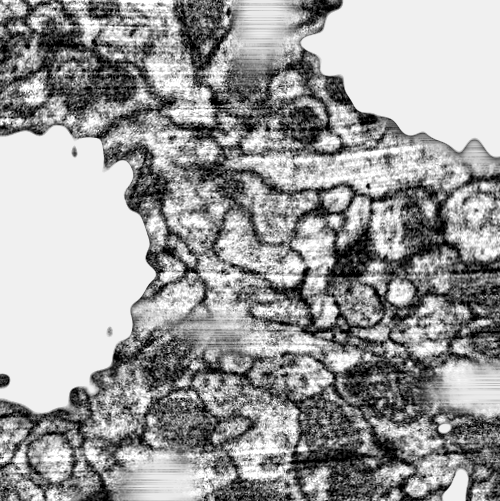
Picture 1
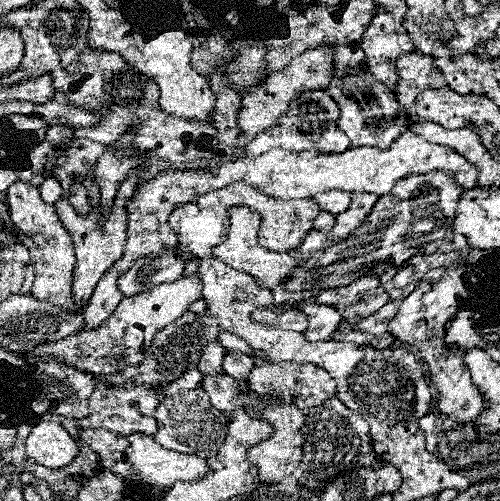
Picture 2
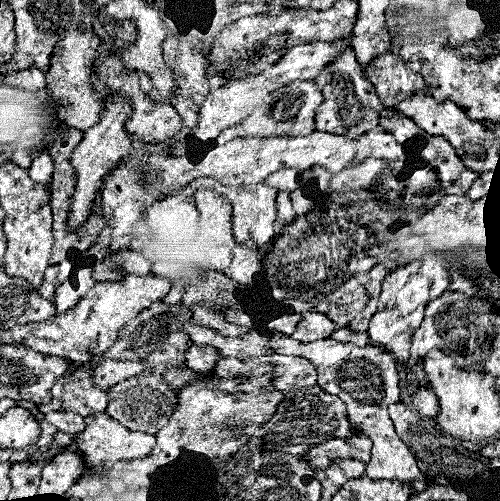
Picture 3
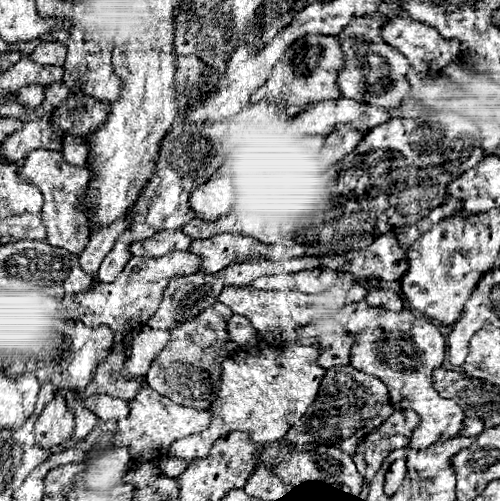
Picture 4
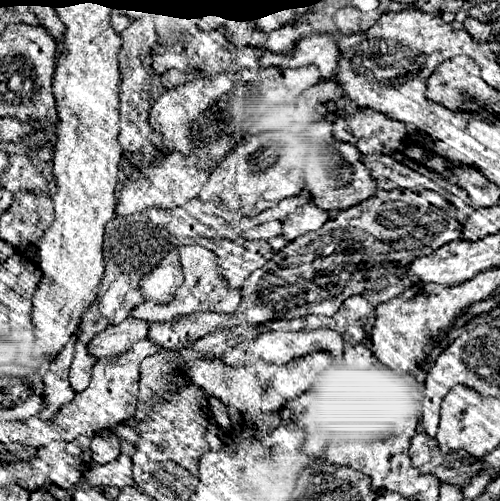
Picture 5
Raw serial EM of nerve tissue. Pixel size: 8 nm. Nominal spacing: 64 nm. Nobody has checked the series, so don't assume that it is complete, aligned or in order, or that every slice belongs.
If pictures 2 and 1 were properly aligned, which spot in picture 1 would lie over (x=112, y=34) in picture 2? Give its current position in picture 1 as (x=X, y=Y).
(x=106, y=36)

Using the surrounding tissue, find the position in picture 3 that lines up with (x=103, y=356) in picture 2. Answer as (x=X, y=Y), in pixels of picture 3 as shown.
(x=70, y=340)

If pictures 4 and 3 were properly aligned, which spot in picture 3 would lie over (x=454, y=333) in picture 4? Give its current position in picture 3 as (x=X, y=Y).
(x=408, y=363)

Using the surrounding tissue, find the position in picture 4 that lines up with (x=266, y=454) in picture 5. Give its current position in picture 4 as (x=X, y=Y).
(x=293, y=363)

